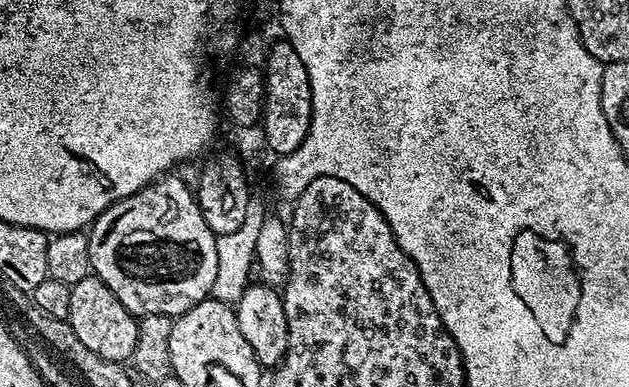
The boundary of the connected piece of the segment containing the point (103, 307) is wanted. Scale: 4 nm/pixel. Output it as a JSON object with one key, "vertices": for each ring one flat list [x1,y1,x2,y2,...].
{"vertices":[[94,274,70,287,70,314,67,318,78,339,99,358,117,362,131,361,134,342,138,342,138,320,114,298,114,290]]}

